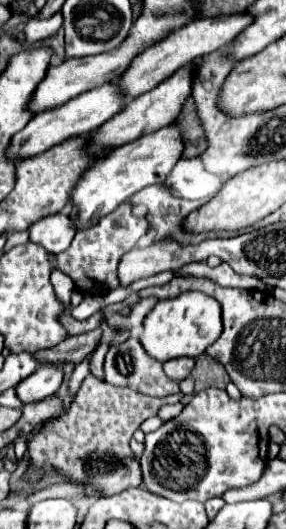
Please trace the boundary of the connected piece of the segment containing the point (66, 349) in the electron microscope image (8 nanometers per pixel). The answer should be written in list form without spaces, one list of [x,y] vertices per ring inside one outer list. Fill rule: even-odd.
[[[94,329],[84,335],[68,337],[60,345],[54,345],[52,349],[38,351],[36,357],[40,363],[44,363],[44,361],[48,361],[48,363],[66,363],[66,361],[80,363],[86,355],[96,351],[98,343],[100,343],[100,329]]]

